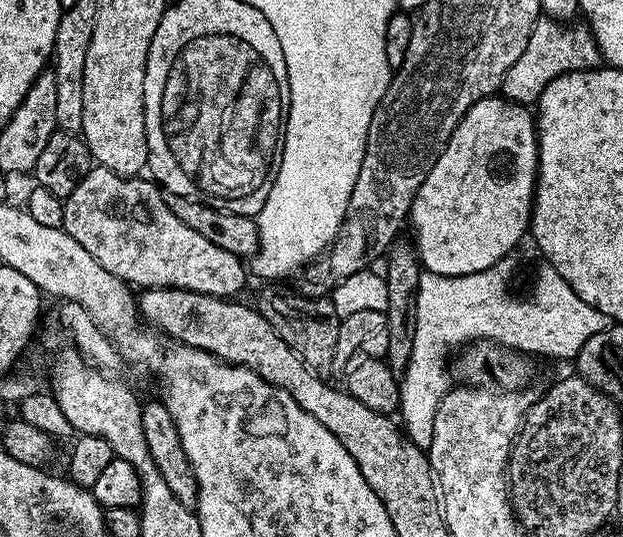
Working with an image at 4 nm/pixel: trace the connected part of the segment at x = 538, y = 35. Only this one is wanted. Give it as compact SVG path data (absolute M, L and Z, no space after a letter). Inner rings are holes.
M540 18L534 24L524 53L512 64L505 74L501 93L505 99L514 104L532 106L537 103L540 94L546 89L546 84L558 76L568 72L593 71L601 63L601 52L595 42L589 27L580 24L563 24L546 18Z

